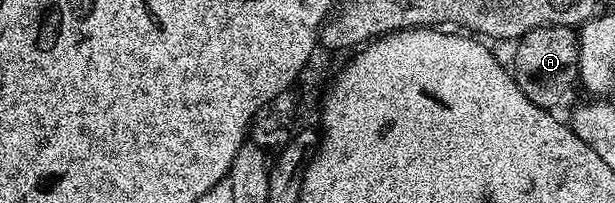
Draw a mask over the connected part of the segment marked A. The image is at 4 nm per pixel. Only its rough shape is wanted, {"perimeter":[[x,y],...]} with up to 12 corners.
{"perimeter":[[559,24],[517,41],[514,81],[558,110],[579,83],[578,32]]}

